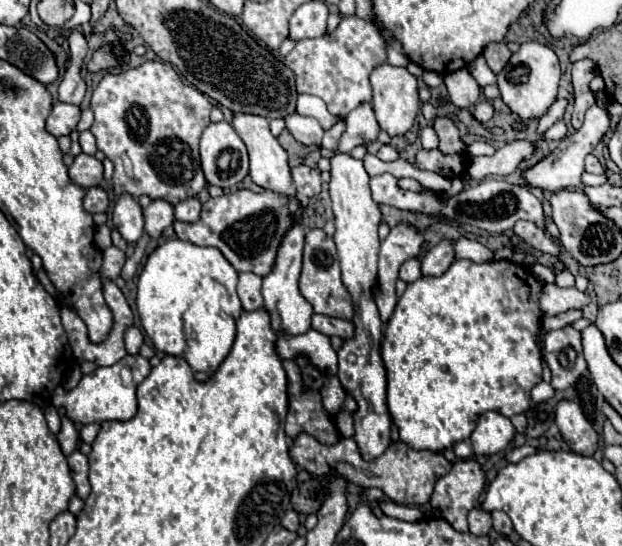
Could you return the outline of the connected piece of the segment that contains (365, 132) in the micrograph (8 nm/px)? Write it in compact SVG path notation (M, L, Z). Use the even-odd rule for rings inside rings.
M361 105L345 117L345 131L335 151L351 151L353 147L361 145L365 139L375 139L377 133L379 125L375 121L371 105Z

